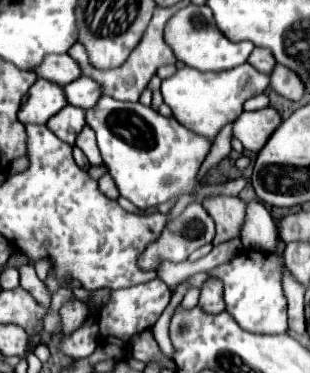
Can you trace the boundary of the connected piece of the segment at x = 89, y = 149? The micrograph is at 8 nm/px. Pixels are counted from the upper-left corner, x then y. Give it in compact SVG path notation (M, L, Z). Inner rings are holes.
M84 126L82 134L76 140L76 146L86 154L86 158L90 160L90 166L102 166L102 158L100 158L96 138L94 138L94 132L90 130L90 126Z

